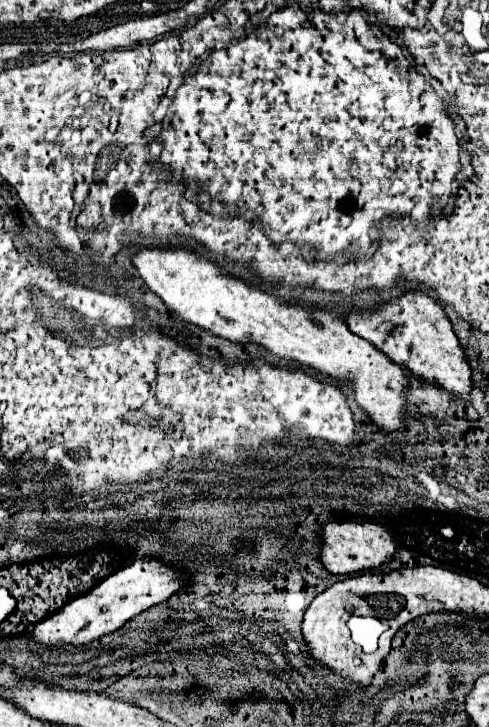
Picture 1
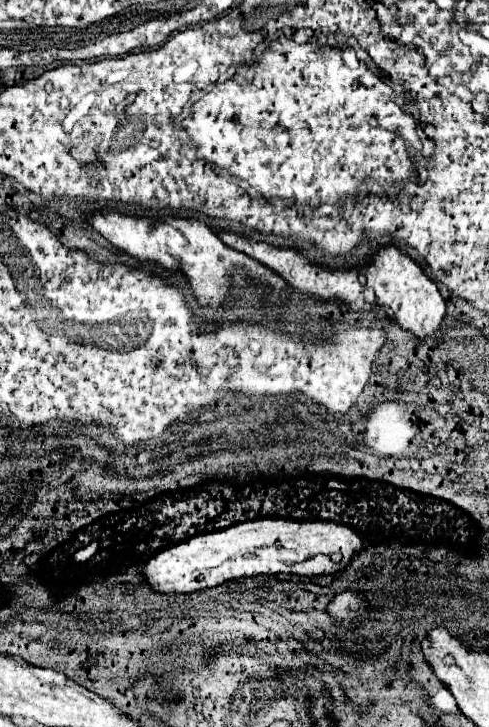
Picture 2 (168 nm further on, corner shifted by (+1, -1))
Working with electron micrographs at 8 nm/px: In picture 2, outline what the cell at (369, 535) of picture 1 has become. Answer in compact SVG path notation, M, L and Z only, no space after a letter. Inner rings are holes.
M253 519L231 525L221 531L201 533L185 543L165 549L145 567L145 581L159 593L191 593L217 587L237 577L257 575L325 575L347 567L355 551L361 549L361 537L339 523L315 521L297 523L287 519Z

